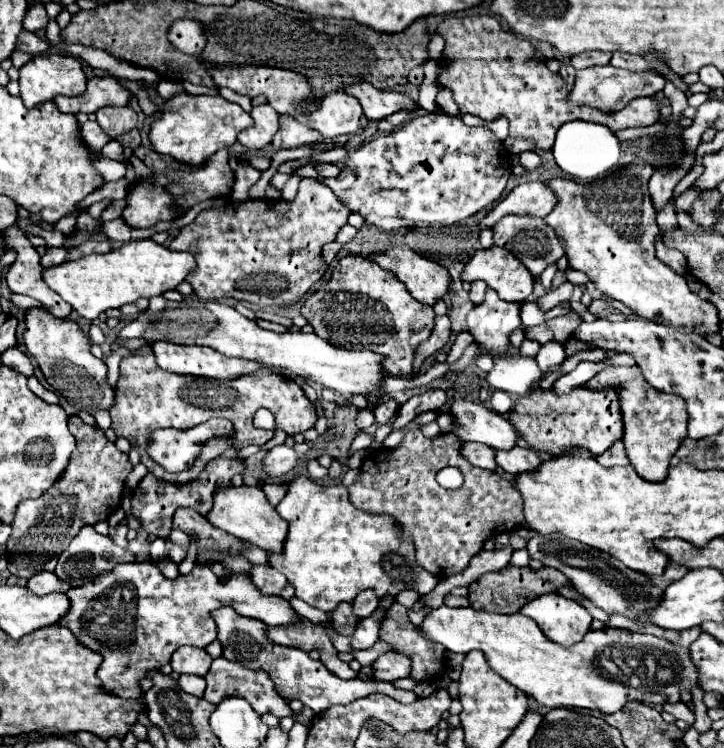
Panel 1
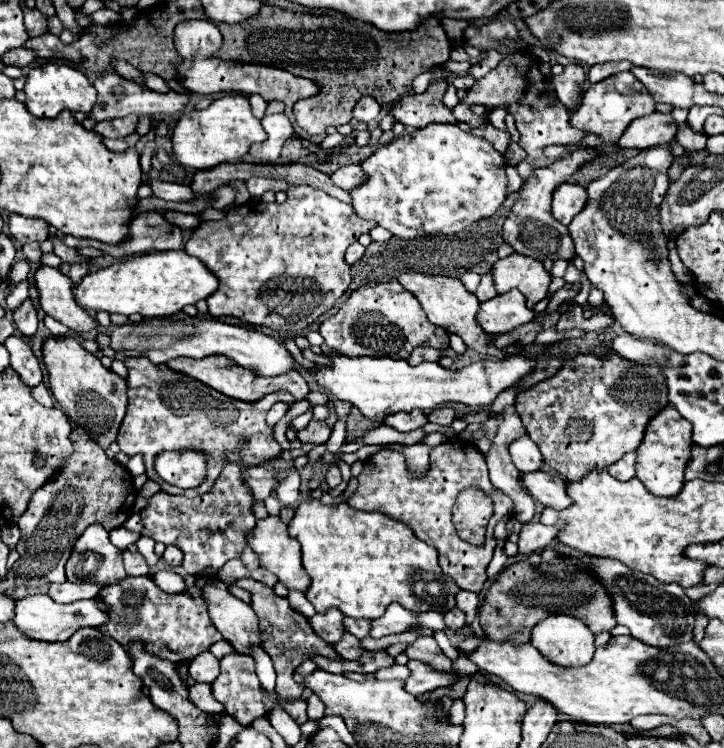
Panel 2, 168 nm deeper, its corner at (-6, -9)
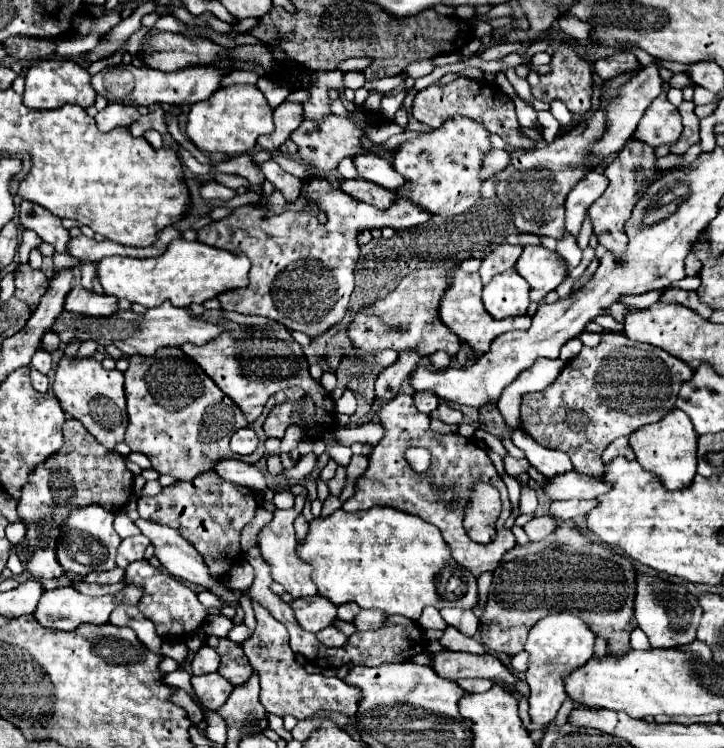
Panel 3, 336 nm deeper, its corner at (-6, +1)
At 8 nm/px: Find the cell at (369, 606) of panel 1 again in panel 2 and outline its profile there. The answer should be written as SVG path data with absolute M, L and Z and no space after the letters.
M344 618L342 624L344 624L344 630L354 634L356 638L366 638L368 632L370 632L370 620L350 620L350 618Z

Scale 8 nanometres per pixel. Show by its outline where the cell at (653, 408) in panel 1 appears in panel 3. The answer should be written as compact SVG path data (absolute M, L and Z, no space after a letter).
M674 408L660 422L648 424L636 430L634 434L630 434L630 448L634 450L640 466L656 474L662 486L674 492L674 490L686 488L696 474L696 440L698 440L698 434L694 434L694 428L690 426L690 418L686 418L682 410Z

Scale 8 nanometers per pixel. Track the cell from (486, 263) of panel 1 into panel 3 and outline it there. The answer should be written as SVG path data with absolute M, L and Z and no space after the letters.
M524 246L514 270L530 284L530 300L540 302L566 276L564 262L544 246Z

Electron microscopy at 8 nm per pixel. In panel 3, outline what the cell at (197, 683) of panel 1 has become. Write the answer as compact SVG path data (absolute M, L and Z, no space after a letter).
M218 672L192 676L192 686L198 692L198 698L202 698L202 702L212 710L218 710L234 690L234 686Z

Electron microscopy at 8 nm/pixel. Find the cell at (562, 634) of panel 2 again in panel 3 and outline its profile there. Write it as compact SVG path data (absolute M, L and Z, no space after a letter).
M568 612L548 614L532 626L526 640L526 652L530 654L530 670L526 672L526 682L530 686L530 724L526 728L528 732L540 730L556 718L562 702L566 700L562 678L594 656L594 638L594 632L590 632L582 620Z

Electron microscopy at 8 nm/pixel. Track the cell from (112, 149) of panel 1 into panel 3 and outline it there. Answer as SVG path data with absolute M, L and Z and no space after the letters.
M214 180L208 182L208 184L204 184L204 188L200 190L200 194L202 194L202 198L222 198L222 200L228 200L228 198L236 196L234 190L226 188L226 186L222 186L222 184L214 182Z

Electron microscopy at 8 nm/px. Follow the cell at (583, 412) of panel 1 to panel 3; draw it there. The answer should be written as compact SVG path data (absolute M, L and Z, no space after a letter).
M604 332L602 342L594 348L584 346L580 354L564 366L554 384L542 392L522 396L522 430L538 444L566 452L576 472L600 476L606 472L606 466L600 460L606 446L618 436L630 436L638 428L658 422L658 418L668 414L674 408L680 384L690 376L692 368L666 350L644 342L634 342L620 332Z

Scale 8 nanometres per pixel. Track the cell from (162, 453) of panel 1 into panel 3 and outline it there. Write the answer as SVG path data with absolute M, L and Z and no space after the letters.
M214 470L200 474L190 482L176 482L162 488L162 492L152 498L138 500L140 518L178 530L180 536L198 550L208 566L208 572L216 578L224 576L238 562L236 556L240 554L240 532L254 518L256 508L258 502L252 490L218 478Z

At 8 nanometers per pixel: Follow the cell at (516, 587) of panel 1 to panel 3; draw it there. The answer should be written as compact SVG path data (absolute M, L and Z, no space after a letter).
M560 522L556 532L548 538L516 546L502 556L502 562L494 570L488 604L480 620L480 638L484 646L514 656L524 650L528 630L542 616L572 612L580 616L594 634L608 640L608 650L612 654L624 654L630 648L628 636L636 628L632 612L636 570L632 562L568 530L574 530L572 522Z

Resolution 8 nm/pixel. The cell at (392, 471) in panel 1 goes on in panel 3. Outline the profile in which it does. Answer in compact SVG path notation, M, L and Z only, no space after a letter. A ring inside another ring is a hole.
M398 394L394 400L386 402L380 410L380 424L384 426L386 434L384 438L372 448L368 456L368 468L366 472L356 480L356 492L352 498L348 498L342 504L344 512L356 512L356 510L368 510L376 504L380 506L392 506L406 514L420 516L422 520L434 524L440 532L446 544L450 546L452 558L470 570L476 578L484 572L494 572L498 568L498 562L502 560L502 554L516 546L514 534L504 528L506 518L510 516L512 508L508 502L506 484L502 482L500 474L496 472L488 452L480 448L472 438L464 438L460 434L436 434L430 428L430 418L414 408L412 396ZM408 446L422 446L428 448L432 454L432 466L428 472L418 474L414 472L408 462L404 460L404 450ZM476 480L488 482L502 494L502 512L496 520L496 538L490 544L478 544L472 542L464 528L462 528L462 502L460 502L460 490L470 488Z

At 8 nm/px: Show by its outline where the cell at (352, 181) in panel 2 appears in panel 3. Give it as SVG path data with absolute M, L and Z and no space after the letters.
M360 154L358 158L354 158L354 168L364 180L384 186L388 190L396 190L406 182L400 174L392 170L392 164L388 160L376 154Z

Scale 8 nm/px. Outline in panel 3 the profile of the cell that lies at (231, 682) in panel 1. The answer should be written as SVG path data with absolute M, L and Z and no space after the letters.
M210 636L206 640L208 646L212 646L214 650L218 650L222 662L220 662L220 668L218 668L218 674L224 676L232 686L242 686L244 682L250 680L252 676L252 668L244 656L244 650L242 650L242 644L236 644L236 642L230 642L228 638L216 638L216 636Z

